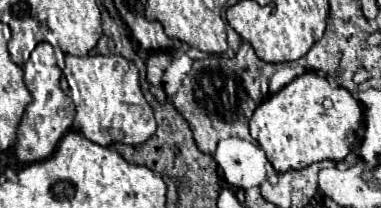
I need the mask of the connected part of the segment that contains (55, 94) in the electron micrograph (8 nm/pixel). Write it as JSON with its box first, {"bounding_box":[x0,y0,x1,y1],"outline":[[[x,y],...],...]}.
{"bounding_box":[16,42,74,162],"outline":[[[40,42],[30,60],[22,66],[24,70],[24,82],[28,92],[32,94],[32,102],[26,108],[22,122],[18,126],[18,146],[16,156],[20,162],[40,162],[52,156],[56,144],[60,138],[72,128],[74,122],[74,104],[72,100],[62,92],[60,78],[65,66],[65,54],[53,47],[48,42]]]}

